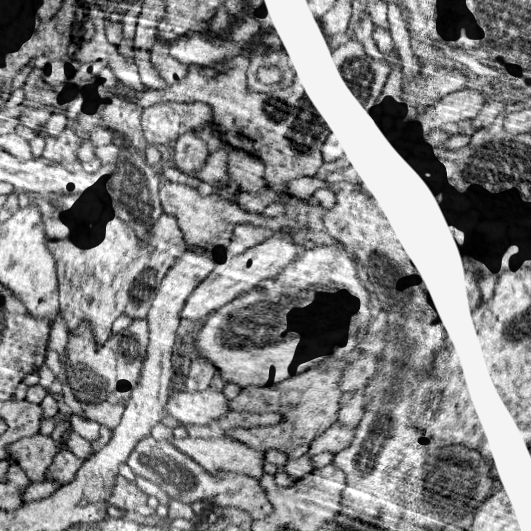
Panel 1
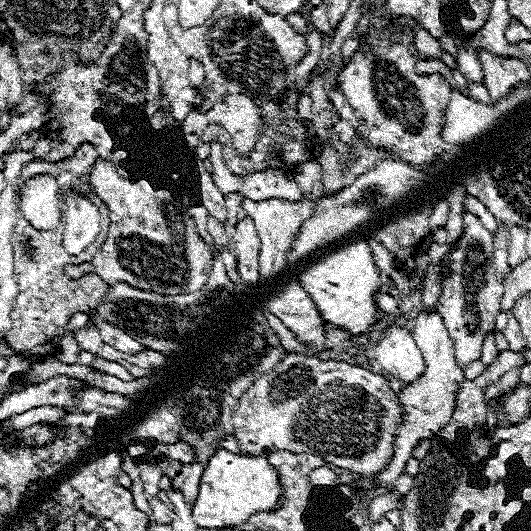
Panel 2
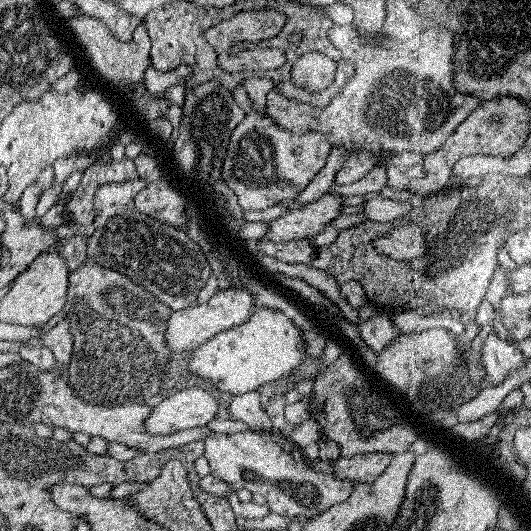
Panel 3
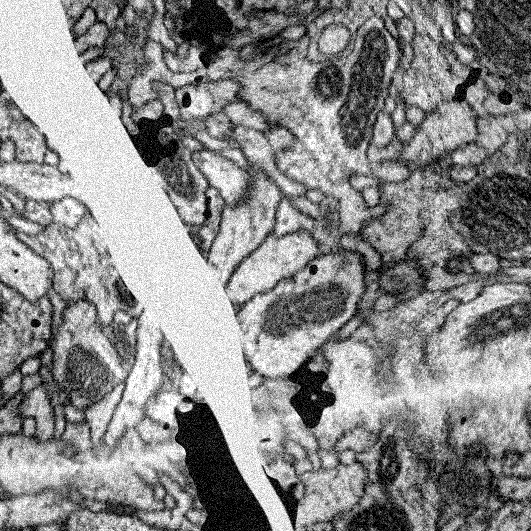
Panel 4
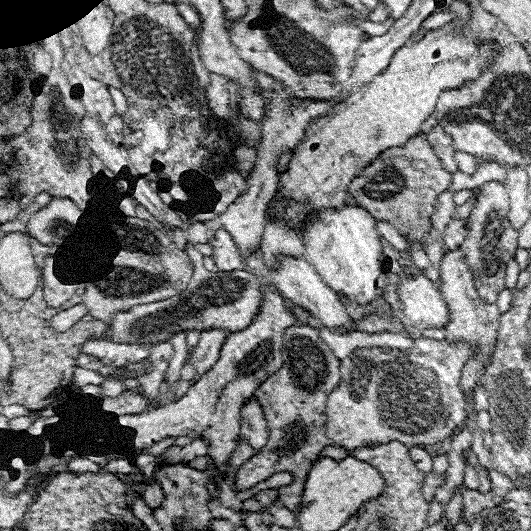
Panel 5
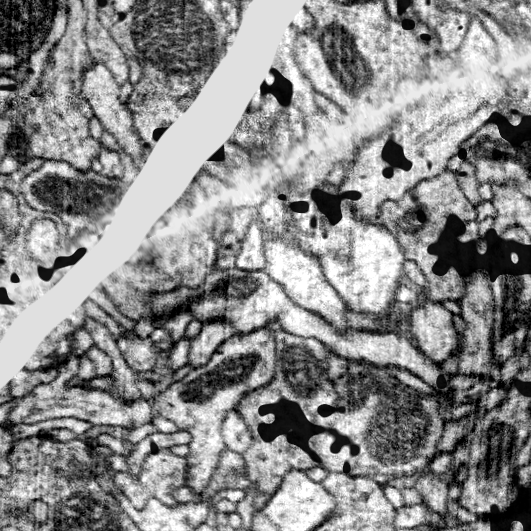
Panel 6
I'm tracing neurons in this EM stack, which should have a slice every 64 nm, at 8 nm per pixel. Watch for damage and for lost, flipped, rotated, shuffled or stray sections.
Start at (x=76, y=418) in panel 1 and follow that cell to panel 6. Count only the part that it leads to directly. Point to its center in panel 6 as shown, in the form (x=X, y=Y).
(x=495, y=436)

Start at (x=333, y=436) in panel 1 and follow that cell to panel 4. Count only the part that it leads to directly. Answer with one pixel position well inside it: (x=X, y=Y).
(x=360, y=441)

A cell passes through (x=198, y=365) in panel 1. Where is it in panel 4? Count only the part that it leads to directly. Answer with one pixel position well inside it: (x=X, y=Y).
(x=188, y=387)

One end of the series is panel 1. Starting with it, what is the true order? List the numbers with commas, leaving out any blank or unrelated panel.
1, 4, 6, 5, 2, 3

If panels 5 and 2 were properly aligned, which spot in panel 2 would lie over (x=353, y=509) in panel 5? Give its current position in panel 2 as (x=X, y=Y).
(x=237, y=508)

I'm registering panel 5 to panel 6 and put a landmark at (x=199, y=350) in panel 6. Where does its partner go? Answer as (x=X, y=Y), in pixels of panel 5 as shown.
(x=207, y=350)

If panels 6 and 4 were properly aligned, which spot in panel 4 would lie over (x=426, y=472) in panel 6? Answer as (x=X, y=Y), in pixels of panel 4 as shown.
(x=47, y=402)

